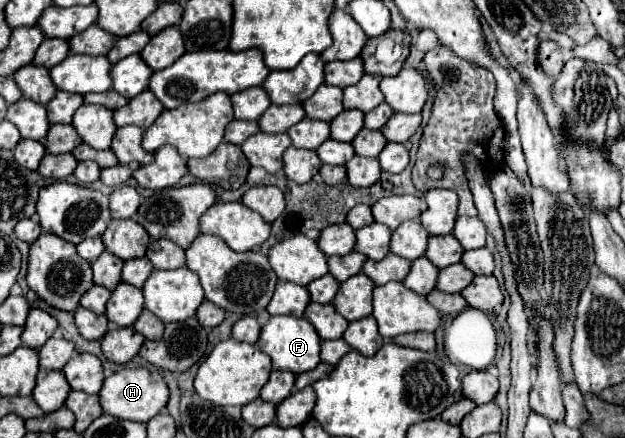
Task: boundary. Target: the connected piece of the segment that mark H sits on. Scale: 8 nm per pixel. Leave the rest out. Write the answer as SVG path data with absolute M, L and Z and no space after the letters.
M123 368L123 370L115 372L113 376L105 378L105 384L99 392L99 398L101 398L101 406L103 406L105 414L111 414L111 416L123 418L123 420L149 422L169 402L169 388L167 388L165 378L157 370Z

